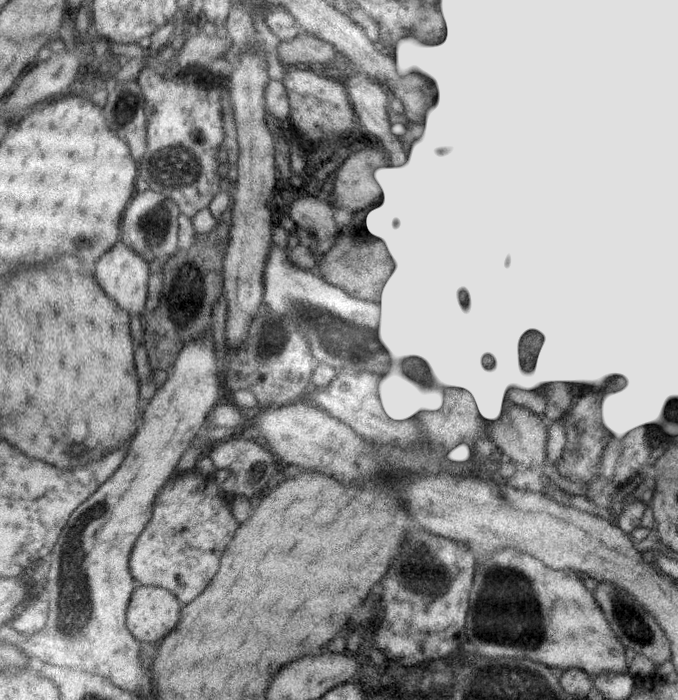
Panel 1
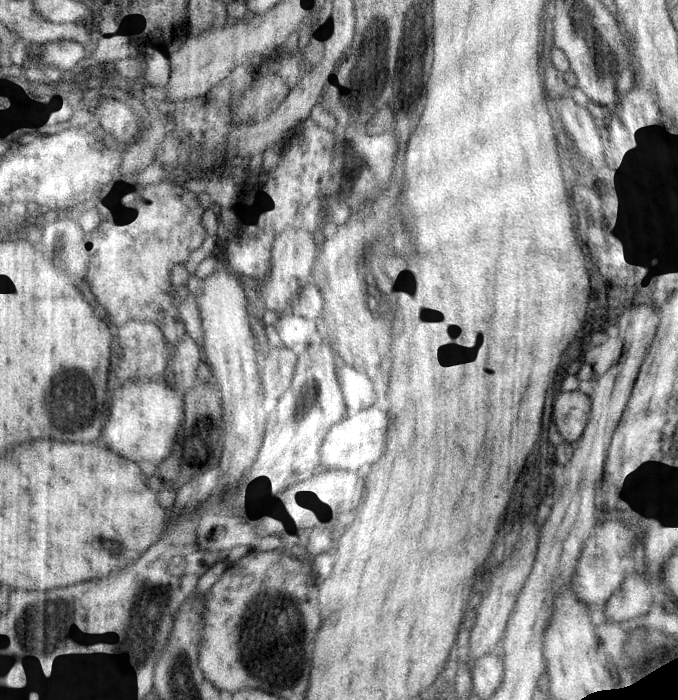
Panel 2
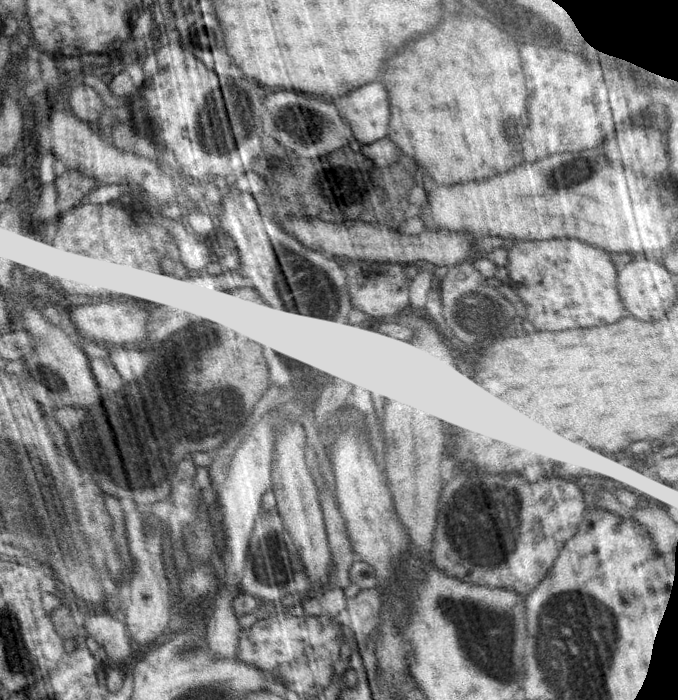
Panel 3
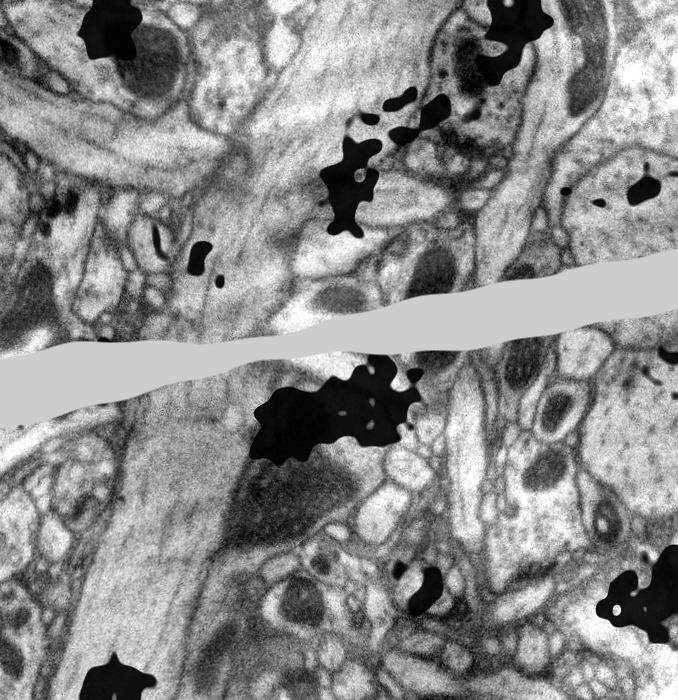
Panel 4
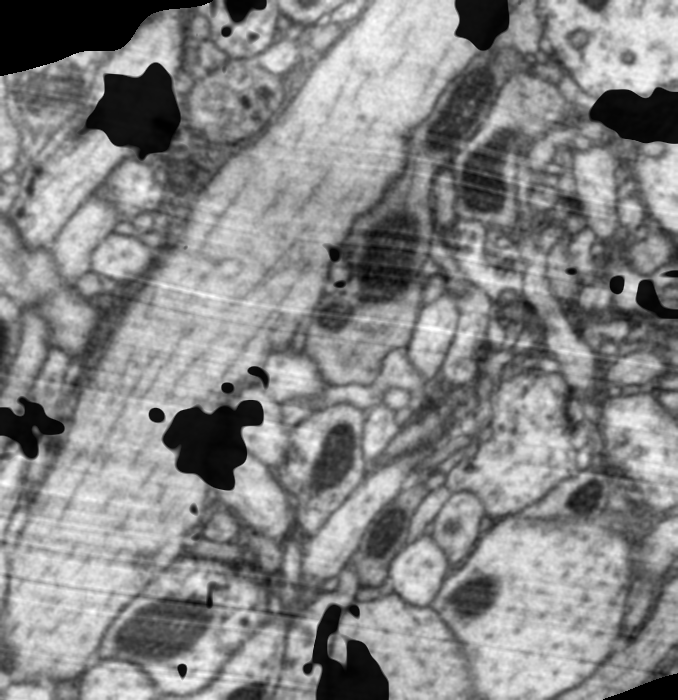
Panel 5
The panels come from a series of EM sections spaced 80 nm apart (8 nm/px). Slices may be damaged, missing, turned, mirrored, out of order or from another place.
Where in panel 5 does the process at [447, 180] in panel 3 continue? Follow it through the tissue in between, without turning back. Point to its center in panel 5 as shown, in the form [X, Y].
[394, 674]

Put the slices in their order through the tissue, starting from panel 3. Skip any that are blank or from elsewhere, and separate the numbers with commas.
3, 1, 4, 5, 2

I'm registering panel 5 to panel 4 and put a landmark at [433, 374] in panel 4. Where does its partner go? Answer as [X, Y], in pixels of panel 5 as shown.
[347, 442]

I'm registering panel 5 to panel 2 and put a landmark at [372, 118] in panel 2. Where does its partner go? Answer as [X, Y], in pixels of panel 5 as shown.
[459, 186]

